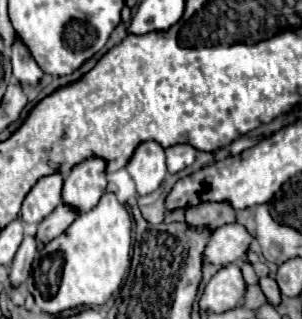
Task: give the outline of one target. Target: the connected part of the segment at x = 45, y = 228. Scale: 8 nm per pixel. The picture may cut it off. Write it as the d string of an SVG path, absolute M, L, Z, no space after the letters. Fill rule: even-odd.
M59 204L39 226L37 226L37 234L35 238L43 244L51 242L55 236L59 236L61 232L65 232L69 228L69 224L75 220L77 212L67 208L65 204Z

